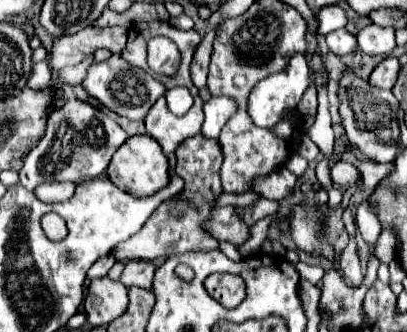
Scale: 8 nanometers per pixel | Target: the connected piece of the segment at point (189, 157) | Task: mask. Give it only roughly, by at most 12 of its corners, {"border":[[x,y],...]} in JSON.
{"border":[[217,139],[177,149],[177,201],[111,251],[125,263],[219,249],[205,229],[223,193]]}

